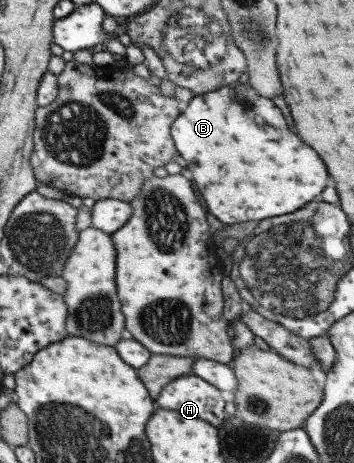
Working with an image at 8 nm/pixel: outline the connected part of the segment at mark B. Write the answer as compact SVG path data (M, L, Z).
M237 81L209 93L194 95L182 115L175 120L172 137L179 153L187 157L187 165L193 171L211 213L229 225L295 213L317 197L327 183L325 165L317 153L293 133L281 109L271 99L261 97L248 82Z

